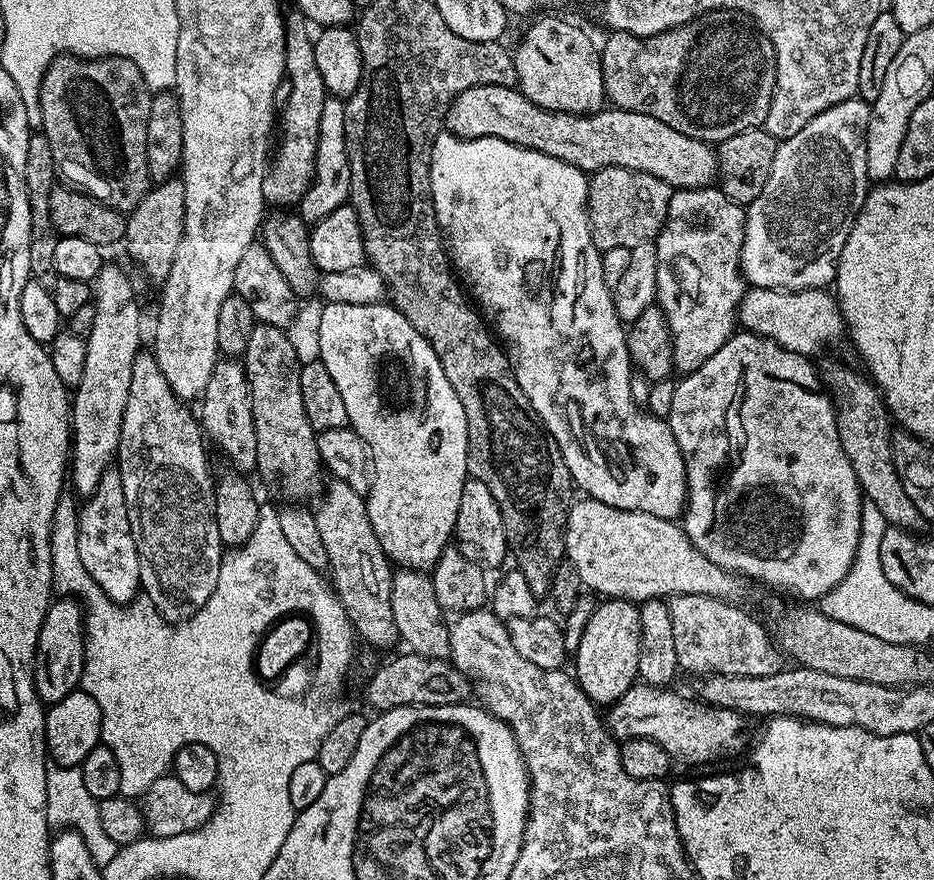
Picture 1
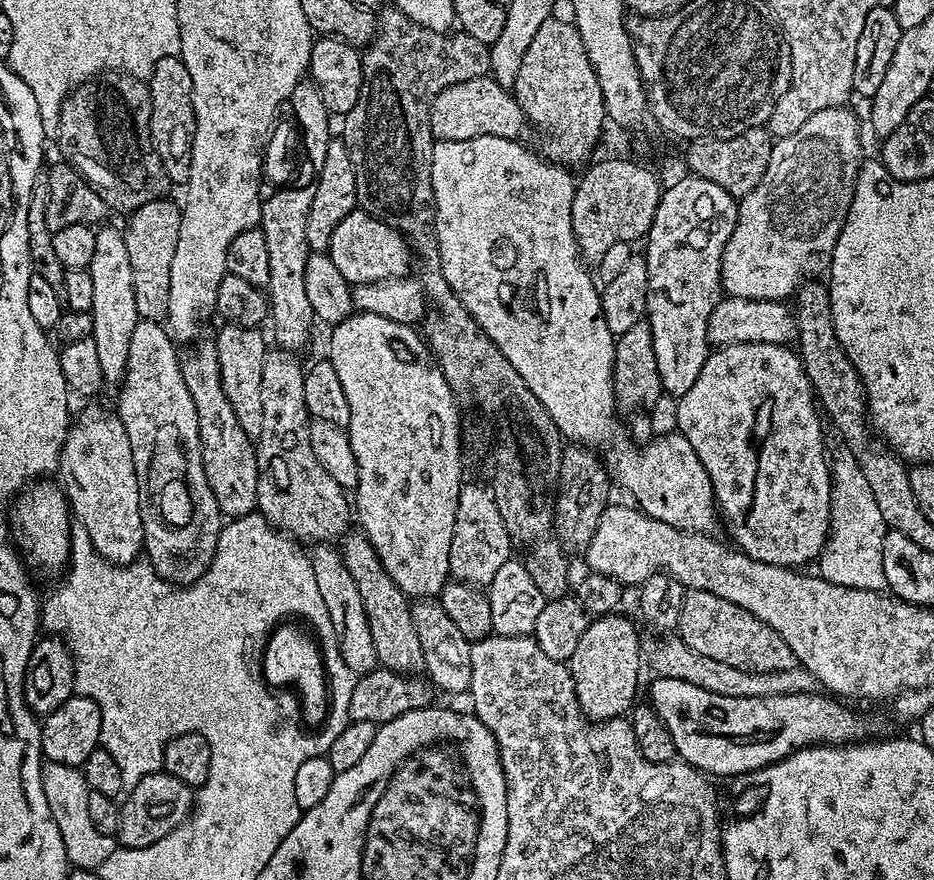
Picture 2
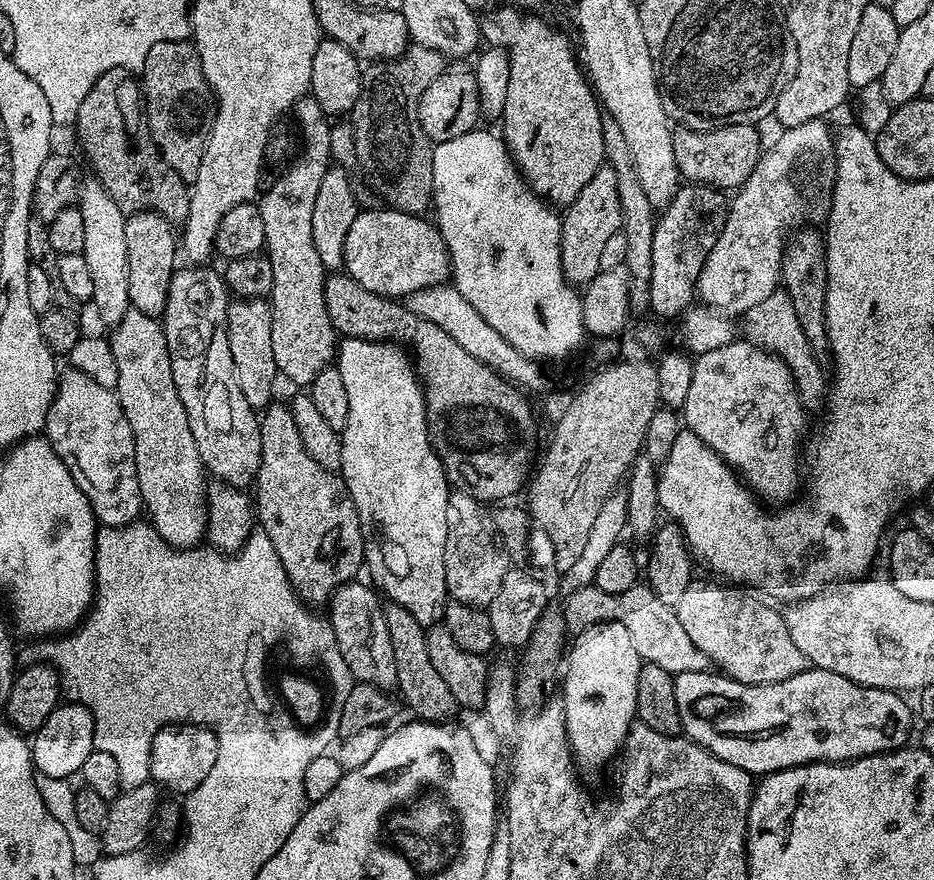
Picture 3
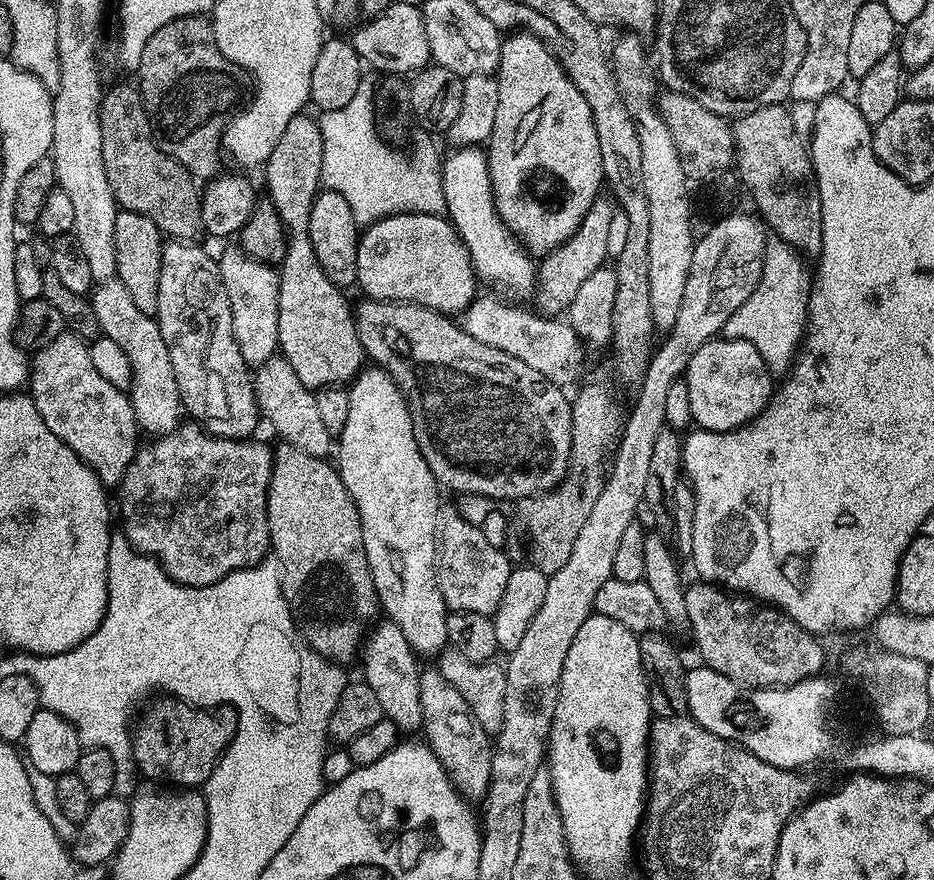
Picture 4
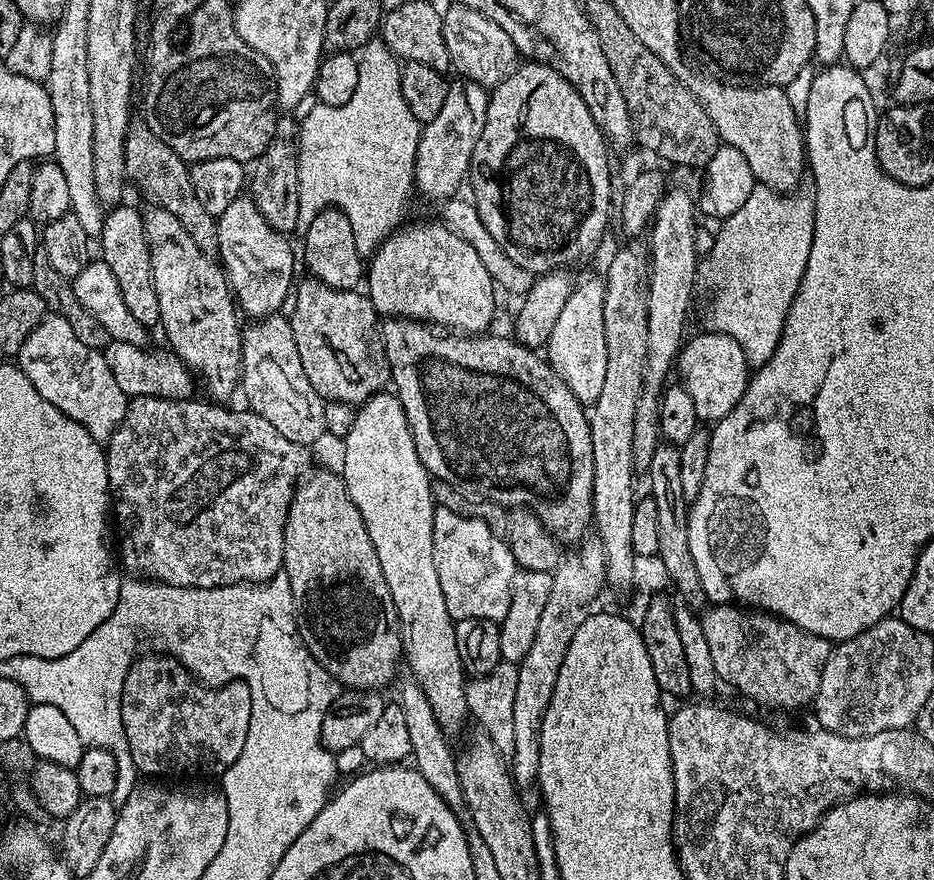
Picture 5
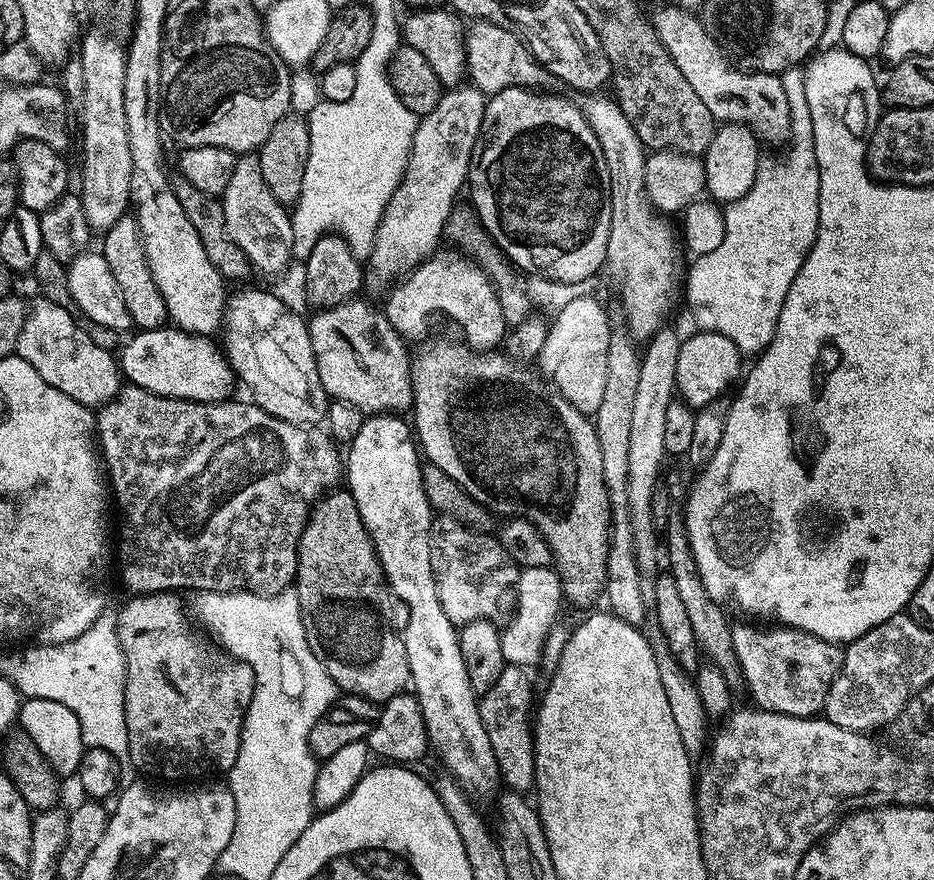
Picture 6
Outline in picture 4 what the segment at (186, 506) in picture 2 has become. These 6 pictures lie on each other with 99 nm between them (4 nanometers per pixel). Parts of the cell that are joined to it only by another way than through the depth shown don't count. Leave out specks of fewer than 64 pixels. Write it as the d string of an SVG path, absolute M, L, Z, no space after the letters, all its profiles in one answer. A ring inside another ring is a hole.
M115 278L97 283L90 293L90 299L101 333L118 342L132 367L130 399L137 429L141 433L149 432L149 437L155 438L179 428L182 423L180 391L178 382L174 382L174 366L170 362L170 350L166 350L166 338L162 338L162 330L155 319L142 314L142 310L134 306L126 286Z

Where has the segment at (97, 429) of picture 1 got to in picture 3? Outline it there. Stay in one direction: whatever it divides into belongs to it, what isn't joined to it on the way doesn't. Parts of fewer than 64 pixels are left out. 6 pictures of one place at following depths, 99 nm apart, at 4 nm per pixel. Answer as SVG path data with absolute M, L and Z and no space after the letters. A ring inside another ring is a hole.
M95 178L81 183L78 193L78 207L82 214L82 223L86 229L84 257L94 281L94 294L91 303L96 304L96 312L108 323L115 326L129 310L128 303L128 267L126 266L126 214L110 198L110 194Z

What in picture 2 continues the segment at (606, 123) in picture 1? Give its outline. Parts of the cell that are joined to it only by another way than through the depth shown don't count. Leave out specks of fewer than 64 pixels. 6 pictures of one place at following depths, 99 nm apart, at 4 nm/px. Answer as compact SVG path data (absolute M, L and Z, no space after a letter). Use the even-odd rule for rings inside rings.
M491 75L446 86L430 106L430 130L436 140L462 142L479 136L520 140L524 128L526 129L526 121L522 106L518 106L515 95L509 89L498 86Z

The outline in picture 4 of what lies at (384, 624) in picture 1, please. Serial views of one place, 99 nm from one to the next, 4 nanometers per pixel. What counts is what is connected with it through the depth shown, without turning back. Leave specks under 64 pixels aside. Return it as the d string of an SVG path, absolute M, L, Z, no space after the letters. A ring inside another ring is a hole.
M439 667L424 668L420 673L420 697L422 698L422 733L432 753L440 759L440 765L452 779L457 792L469 802L483 801L491 784L491 758L493 741L490 733L478 726L478 718L466 706L462 694L446 682Z

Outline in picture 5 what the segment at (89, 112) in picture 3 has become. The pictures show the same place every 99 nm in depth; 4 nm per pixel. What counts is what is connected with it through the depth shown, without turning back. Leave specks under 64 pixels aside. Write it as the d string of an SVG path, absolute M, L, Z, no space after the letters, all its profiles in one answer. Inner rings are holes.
M129 123L126 134L126 146L124 147L124 175L129 181L132 180L149 196L153 205L170 210L178 222L194 238L194 246L202 250L202 254L215 257L220 251L218 242L218 230L216 229L217 217L206 214L202 202L194 194L194 186L190 183L189 165L178 155L166 142L158 139L147 123Z

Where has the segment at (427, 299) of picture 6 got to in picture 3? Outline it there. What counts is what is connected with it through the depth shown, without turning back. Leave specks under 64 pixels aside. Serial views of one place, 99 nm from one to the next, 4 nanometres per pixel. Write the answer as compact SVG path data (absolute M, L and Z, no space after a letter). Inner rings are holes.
M391 206L379 207L365 207L350 225L350 234L346 234L343 271L352 276L354 282L366 286L366 290L389 298L407 298L418 290L426 290L433 288L435 284L445 283L450 276L450 265L446 242L439 227L423 215L415 216L409 212L399 212Z

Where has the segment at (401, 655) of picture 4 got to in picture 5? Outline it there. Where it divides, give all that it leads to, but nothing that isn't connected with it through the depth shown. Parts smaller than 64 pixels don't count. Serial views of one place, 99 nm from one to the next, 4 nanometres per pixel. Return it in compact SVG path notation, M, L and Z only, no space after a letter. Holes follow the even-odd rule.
M408 682L400 692L398 703L402 714L406 714L406 726L410 729L411 759L414 761L416 771L422 774L422 778L426 778L426 782L430 782L430 786L434 786L438 798L442 798L442 802L446 802L446 806L450 806L452 812L463 813L465 811L464 795L462 786L458 782L454 748L448 745L449 737L438 726L426 694L420 689L419 684Z

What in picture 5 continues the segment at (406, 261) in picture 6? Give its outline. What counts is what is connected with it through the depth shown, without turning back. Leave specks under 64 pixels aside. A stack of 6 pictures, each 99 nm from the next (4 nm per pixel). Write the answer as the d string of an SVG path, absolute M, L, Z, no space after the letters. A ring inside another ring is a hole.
M463 78L453 79L448 86L446 102L442 102L442 110L428 124L423 125L416 151L416 183L415 191L420 192L428 200L443 202L453 199L460 188L460 183L465 183L472 167L474 146L478 146L478 138L482 138L482 126L486 126L486 110L488 109L489 89L483 88L478 82Z

